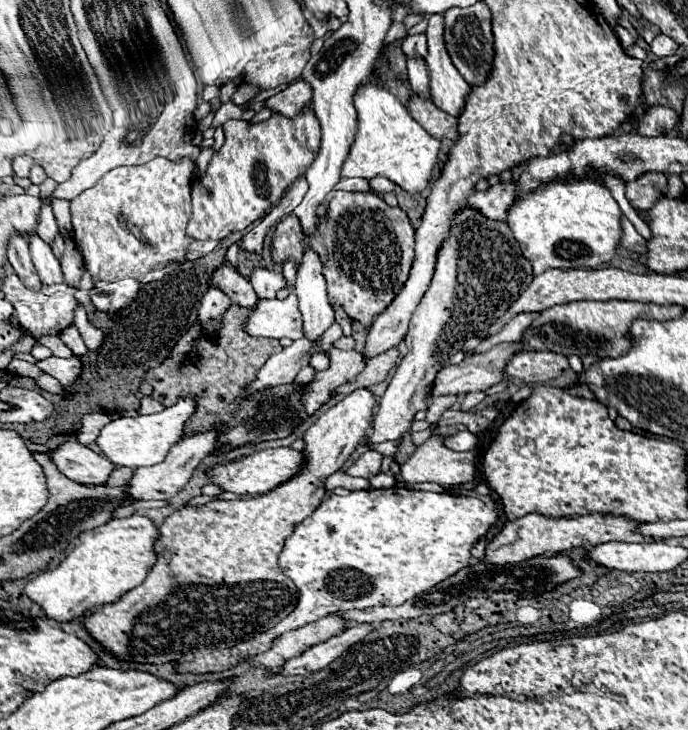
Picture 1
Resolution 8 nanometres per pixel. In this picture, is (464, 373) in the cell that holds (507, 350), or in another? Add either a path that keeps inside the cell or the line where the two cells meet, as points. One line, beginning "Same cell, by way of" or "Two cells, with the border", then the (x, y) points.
Same cell, by way of (467, 368)

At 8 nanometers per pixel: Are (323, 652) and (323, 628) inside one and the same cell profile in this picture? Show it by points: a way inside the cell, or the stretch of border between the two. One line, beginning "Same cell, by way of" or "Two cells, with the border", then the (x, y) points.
Two cells, with the border (285, 661), (301, 655), (306, 649), (322, 643), (322, 641), (326, 641), (326, 639), (334, 635), (338, 635), (338, 633), (345, 631), (348, 625)

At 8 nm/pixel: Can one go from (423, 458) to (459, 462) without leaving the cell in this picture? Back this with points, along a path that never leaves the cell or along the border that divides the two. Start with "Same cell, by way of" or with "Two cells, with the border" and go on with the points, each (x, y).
Same cell, by way of (439, 469)

